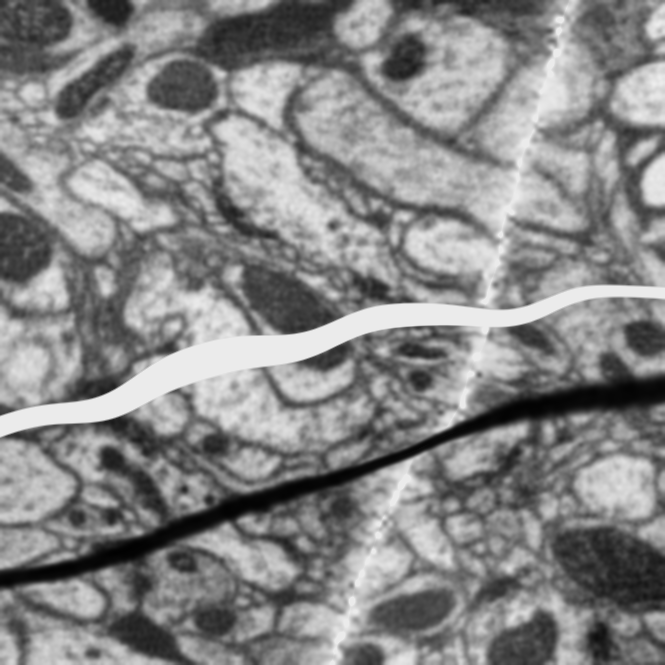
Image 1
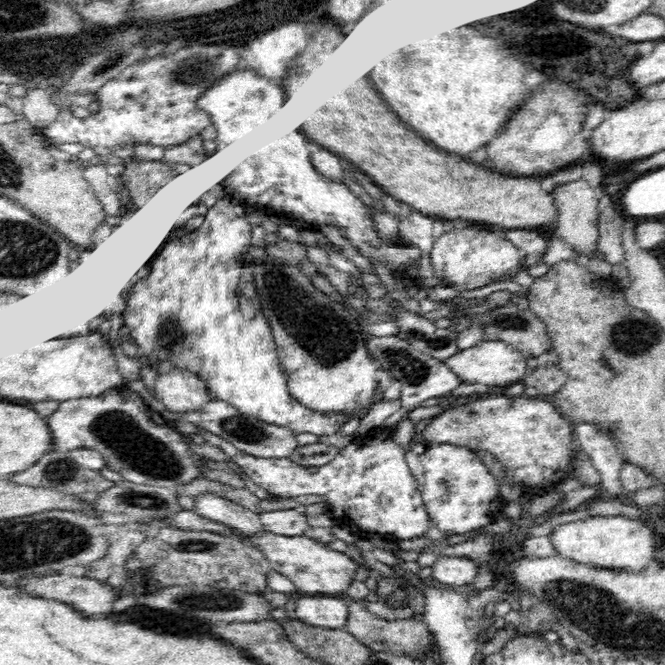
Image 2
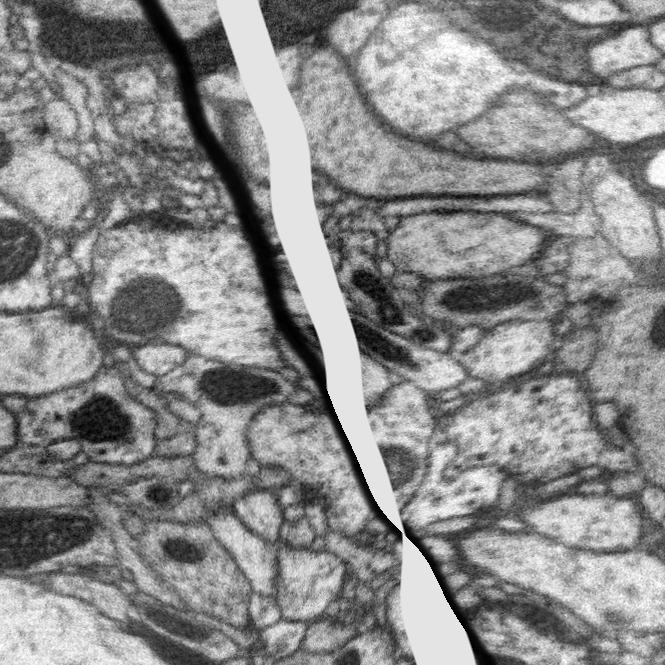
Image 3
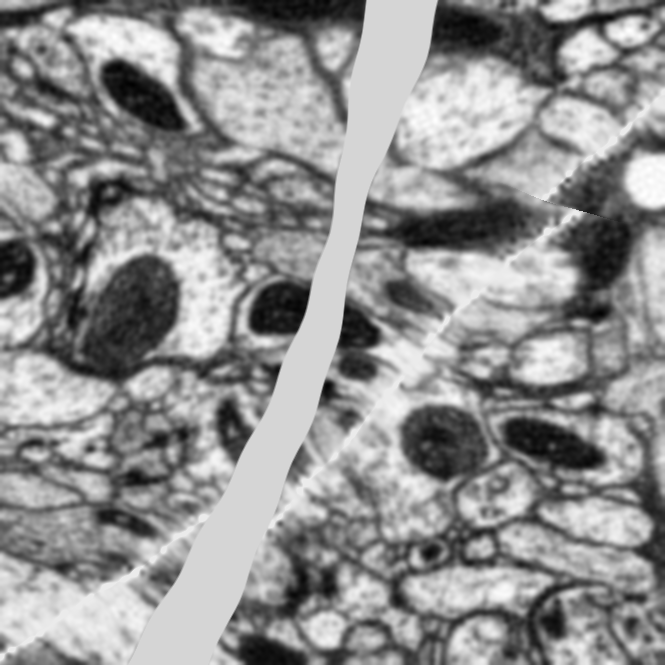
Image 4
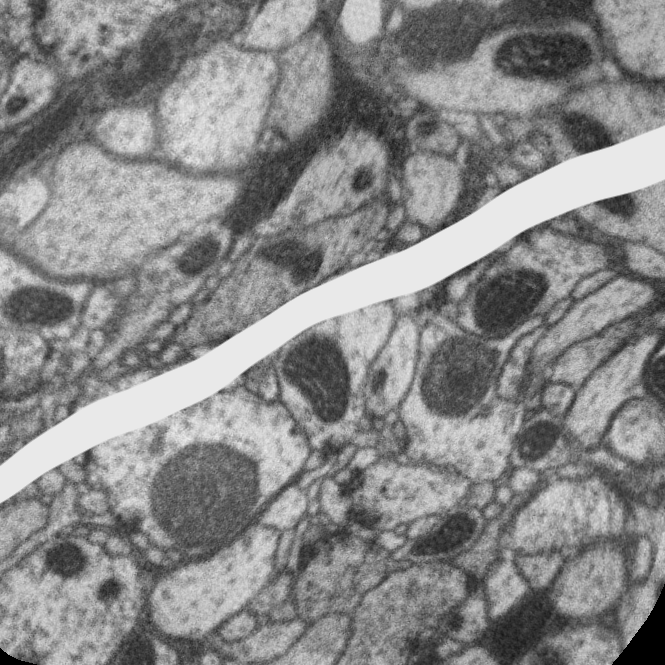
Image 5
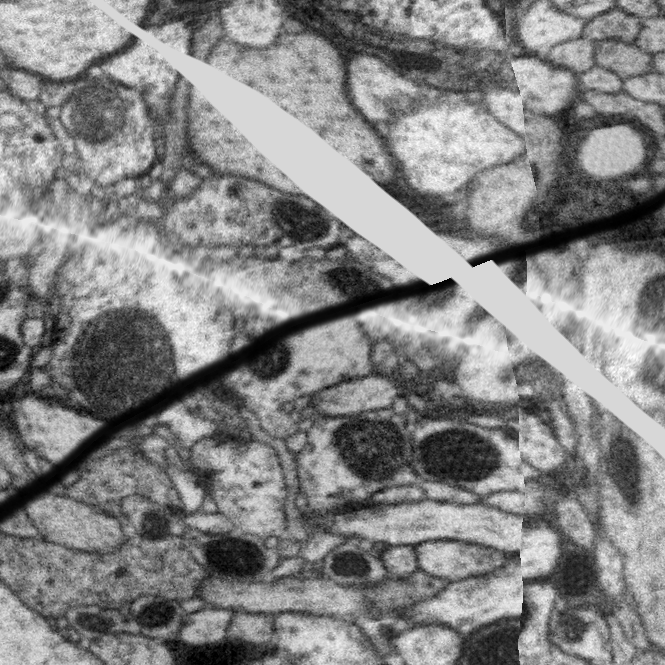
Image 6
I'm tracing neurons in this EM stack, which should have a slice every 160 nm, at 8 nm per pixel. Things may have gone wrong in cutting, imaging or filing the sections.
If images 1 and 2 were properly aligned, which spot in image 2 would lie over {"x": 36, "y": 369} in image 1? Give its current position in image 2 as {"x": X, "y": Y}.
{"x": 60, "y": 368}

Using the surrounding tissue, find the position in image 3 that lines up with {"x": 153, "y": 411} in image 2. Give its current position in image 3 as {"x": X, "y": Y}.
{"x": 133, "y": 379}

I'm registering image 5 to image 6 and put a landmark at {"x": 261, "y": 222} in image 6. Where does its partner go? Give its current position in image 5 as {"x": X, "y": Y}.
{"x": 169, "y": 287}

